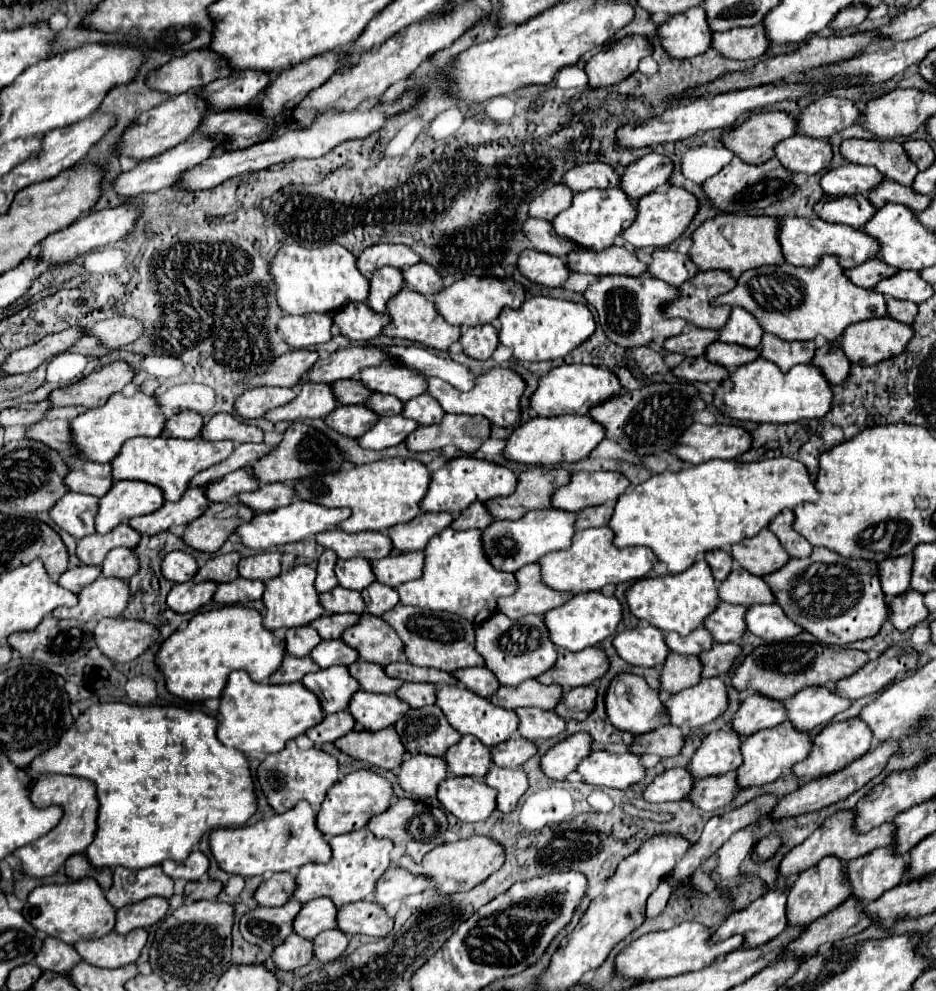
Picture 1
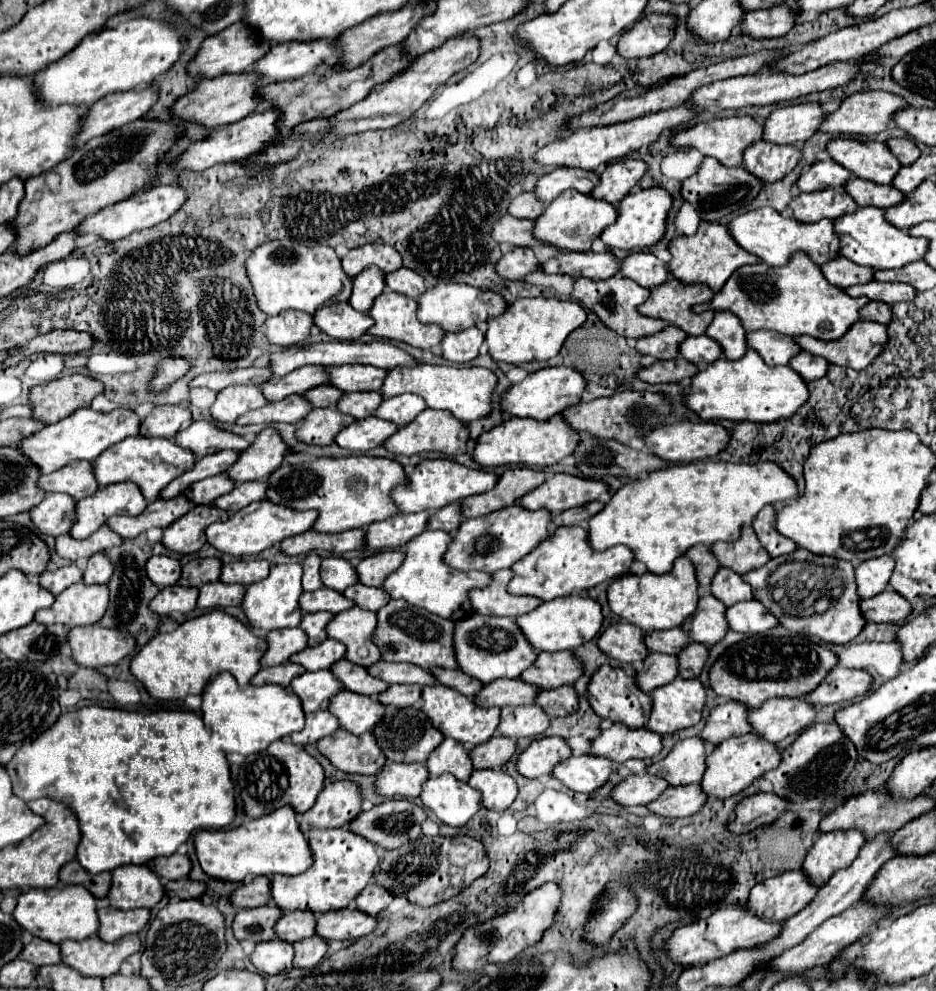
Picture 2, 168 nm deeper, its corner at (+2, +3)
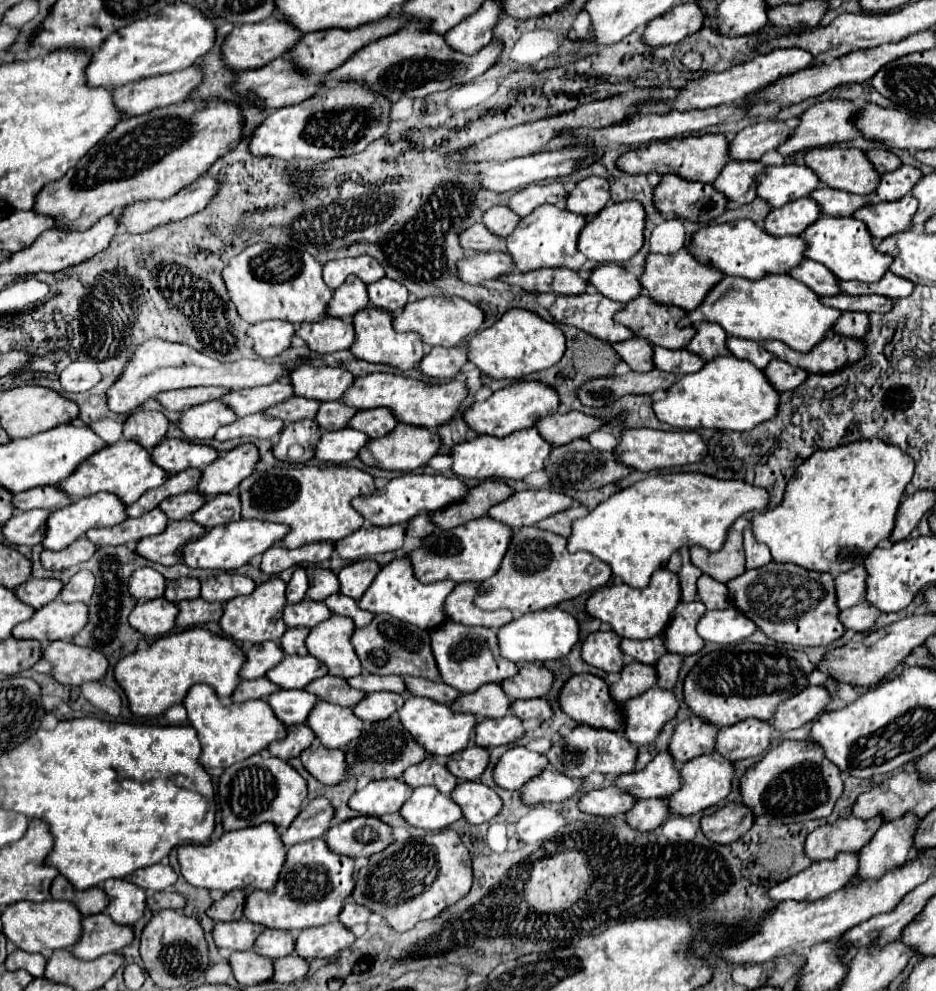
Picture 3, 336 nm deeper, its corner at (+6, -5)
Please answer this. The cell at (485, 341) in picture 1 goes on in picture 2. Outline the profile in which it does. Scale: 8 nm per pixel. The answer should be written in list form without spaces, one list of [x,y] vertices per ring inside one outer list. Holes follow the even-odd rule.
[[[476,327],[458,333],[446,333],[442,339],[442,357],[456,365],[468,363],[478,355],[482,343],[484,343],[484,333],[478,331]]]

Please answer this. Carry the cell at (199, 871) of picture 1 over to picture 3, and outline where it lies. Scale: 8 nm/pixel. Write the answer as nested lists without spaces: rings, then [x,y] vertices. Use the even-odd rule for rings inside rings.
[[[152,865],[152,867],[144,867],[134,871],[128,881],[136,883],[142,889],[152,889],[152,891],[162,891],[168,889],[176,883],[178,875],[174,873],[174,869],[170,865]]]

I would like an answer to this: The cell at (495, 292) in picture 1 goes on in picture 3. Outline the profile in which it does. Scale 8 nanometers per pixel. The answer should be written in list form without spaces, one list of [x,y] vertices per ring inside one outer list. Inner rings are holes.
[[[424,297],[424,299],[416,299],[410,301],[402,313],[398,313],[394,317],[394,327],[398,331],[416,331],[422,335],[424,343],[428,347],[454,347],[458,345],[462,339],[466,339],[468,335],[476,333],[484,323],[484,311],[462,299],[462,297]]]

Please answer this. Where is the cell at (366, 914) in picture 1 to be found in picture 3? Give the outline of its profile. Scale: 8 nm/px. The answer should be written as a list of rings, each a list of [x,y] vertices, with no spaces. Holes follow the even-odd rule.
[[[332,921],[322,927],[302,929],[296,937],[296,953],[306,959],[332,957],[350,947],[354,941],[356,935],[348,927],[344,927],[340,921]]]

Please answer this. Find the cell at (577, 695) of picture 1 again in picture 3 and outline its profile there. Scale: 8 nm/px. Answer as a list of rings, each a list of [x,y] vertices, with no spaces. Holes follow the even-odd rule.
[[[528,699],[528,701],[514,701],[512,713],[520,719],[540,719],[546,721],[554,715],[552,705],[546,699]]]

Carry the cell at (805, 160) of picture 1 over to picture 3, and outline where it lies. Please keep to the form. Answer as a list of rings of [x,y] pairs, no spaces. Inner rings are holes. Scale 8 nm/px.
[[[730,161],[714,181],[718,189],[736,203],[752,203],[756,199],[756,179],[766,171],[762,161]]]

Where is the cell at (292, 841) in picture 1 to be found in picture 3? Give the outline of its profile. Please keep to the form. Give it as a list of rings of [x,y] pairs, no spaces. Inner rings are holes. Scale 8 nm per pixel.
[[[262,823],[256,827],[228,831],[214,843],[180,845],[178,861],[184,879],[194,887],[220,889],[220,891],[270,889],[276,885],[280,871],[286,863],[286,847],[280,839],[276,825]]]

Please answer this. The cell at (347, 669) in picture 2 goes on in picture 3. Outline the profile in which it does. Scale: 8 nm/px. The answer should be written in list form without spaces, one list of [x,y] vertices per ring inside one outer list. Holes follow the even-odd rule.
[[[324,675],[316,679],[314,683],[306,685],[306,691],[342,707],[356,707],[366,697],[366,693],[350,687],[344,677],[336,677],[336,675]]]

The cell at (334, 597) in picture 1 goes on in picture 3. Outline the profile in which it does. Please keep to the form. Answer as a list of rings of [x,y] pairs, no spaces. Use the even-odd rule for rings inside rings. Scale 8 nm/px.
[[[304,599],[302,603],[292,603],[284,609],[284,621],[288,627],[316,627],[318,623],[332,617],[332,611],[324,601]]]

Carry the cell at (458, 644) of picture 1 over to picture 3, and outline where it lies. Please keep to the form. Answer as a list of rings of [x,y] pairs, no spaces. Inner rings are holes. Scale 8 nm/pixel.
[[[376,615],[370,625],[356,629],[352,645],[362,661],[362,667],[374,675],[416,675],[426,679],[440,679],[440,671],[430,647],[430,631],[420,629],[412,623],[404,623],[390,615]]]

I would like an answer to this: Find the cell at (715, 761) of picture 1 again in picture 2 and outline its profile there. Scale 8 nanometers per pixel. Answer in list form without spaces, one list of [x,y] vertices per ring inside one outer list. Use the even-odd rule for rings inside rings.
[[[698,737],[676,741],[672,751],[662,761],[656,761],[646,767],[646,773],[664,777],[668,785],[674,787],[698,783],[706,769],[708,751],[710,747]]]

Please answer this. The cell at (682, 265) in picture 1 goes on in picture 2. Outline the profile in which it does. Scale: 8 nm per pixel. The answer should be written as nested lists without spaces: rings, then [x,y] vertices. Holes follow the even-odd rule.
[[[632,253],[620,263],[620,275],[626,279],[632,279],[634,283],[652,289],[666,281],[668,267],[660,259],[656,259],[652,253]]]

